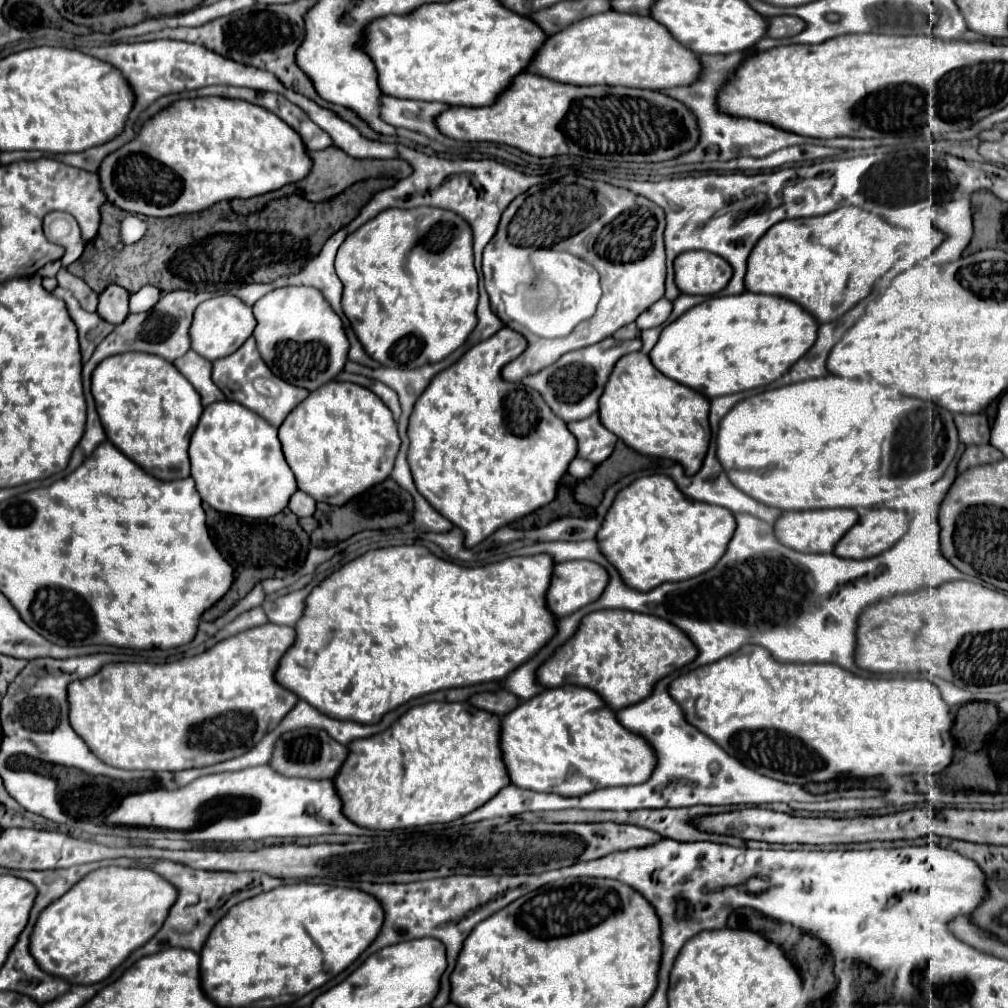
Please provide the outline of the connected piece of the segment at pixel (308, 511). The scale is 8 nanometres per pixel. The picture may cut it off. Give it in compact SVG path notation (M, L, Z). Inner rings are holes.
M296 491L292 497L290 497L290 503L288 503L290 511L298 517L310 517L314 515L316 511L316 501L312 497L308 497L304 491Z

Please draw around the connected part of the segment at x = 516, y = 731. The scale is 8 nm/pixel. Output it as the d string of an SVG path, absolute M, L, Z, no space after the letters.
M564 685L554 689L544 689L536 697L522 701L516 709L504 715L502 731L500 731L500 749L502 759L508 771L508 779L512 785L530 791L546 791L556 795L584 795L600 787L618 787L618 785L638 785L644 783L654 767L656 755L648 741L626 731L612 709L606 707L602 699L598 699L590 689Z

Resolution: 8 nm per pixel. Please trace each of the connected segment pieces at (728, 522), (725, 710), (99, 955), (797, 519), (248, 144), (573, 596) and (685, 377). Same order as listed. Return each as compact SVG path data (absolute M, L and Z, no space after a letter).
M650 475L618 491L596 541L630 589L652 591L662 583L678 583L710 571L724 555L734 529L736 521L728 509L688 499L670 477Z
M742 645L736 653L714 661L710 665L698 667L690 673L680 675L670 683L668 693L682 707L686 721L714 739L728 755L744 763L746 767L758 771L760 775L784 781L784 783L810 783L810 781L828 781L838 775L854 775L854 777L872 777L872 775L908 775L908 773L940 773L952 759L952 715L950 707L942 701L938 687L928 679L872 679L854 675L842 667L832 663L778 663L764 647L760 645Z
M96 869L38 915L30 933L30 955L48 975L78 985L98 983L162 927L174 895L176 889L150 869Z
M818 509L818 511L784 511L774 523L776 539L802 553L832 553L834 545L844 537L844 533L858 523L858 513L854 509Z
M198 97L180 99L158 111L140 127L132 141L104 157L98 177L102 193L114 207L146 217L168 217L204 211L224 199L248 199L276 191L288 183L300 181L308 171L310 157L300 135L274 113L242 99Z
M566 561L554 565L546 591L546 609L554 617L566 617L596 601L606 587L608 573L592 561Z
M750 291L740 295L722 295L692 307L668 327L664 327L658 343L650 351L650 359L652 365L658 367L666 377L702 393L708 399L714 399L764 387L776 381L814 345L816 331L818 323L814 321L814 317L810 317L810 313L806 313L798 303L790 299L754 295Z

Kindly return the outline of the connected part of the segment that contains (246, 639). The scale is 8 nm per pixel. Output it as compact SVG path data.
M266 623L266 625L260 625L256 629L252 627L252 629L246 629L238 635L232 635L228 639L222 639L214 647L210 647L204 653L194 655L190 659L180 659L180 661L162 663L162 665L156 665L156 663L110 663L110 665L104 665L102 671L94 673L86 679L72 681L68 685L68 707L70 707L68 709L68 721L100 761L104 761L110 767L118 767L118 769L128 769L128 771L182 771L182 769L206 767L206 765L214 765L214 763L220 763L226 759L234 759L234 757L250 751L268 731L272 731L280 723L280 719L298 701L298 697L292 691L280 687L274 679L274 671L278 667L278 661L286 653L286 649L294 643L294 637L296 637L296 633L292 627Z

